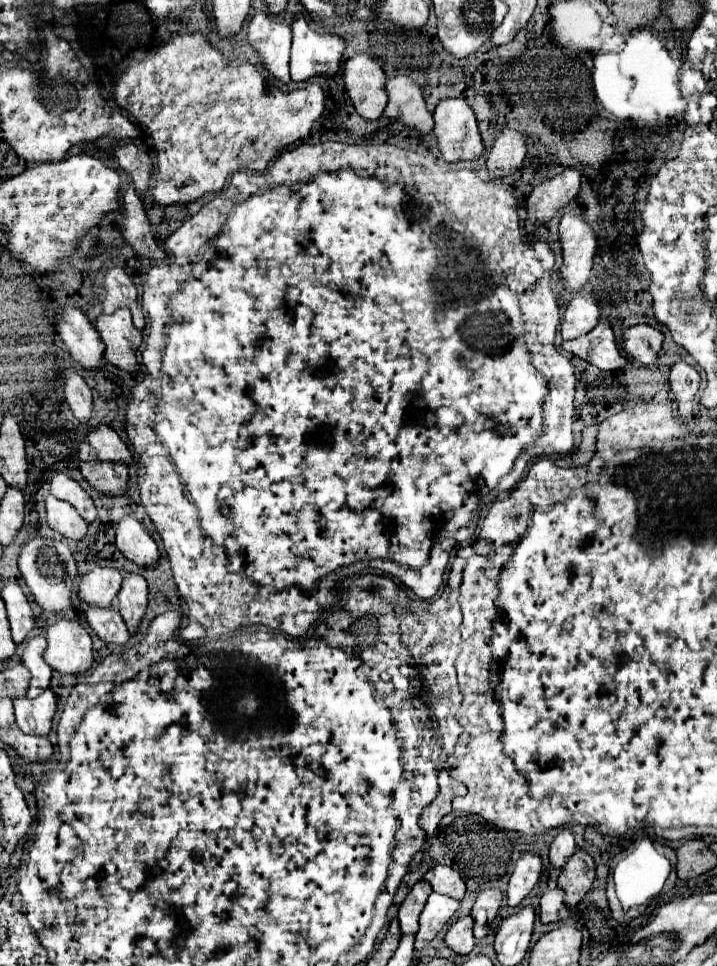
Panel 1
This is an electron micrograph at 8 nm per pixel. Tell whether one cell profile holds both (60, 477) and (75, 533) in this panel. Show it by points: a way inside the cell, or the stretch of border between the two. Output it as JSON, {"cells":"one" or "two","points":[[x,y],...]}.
{"cells":"two","points":[[49,494],[52,494],[59,500],[67,501],[70,505],[73,505],[73,508],[76,508],[77,512],[80,513],[80,515],[90,525]]}

